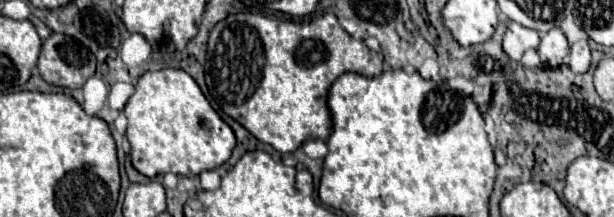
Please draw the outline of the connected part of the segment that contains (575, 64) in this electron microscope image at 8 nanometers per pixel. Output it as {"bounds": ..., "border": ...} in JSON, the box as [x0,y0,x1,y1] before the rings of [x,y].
{"bounds":[569,40,591,74],"border":[[[579,40],[577,44],[571,46],[571,54],[569,54],[569,68],[577,74],[583,74],[589,70],[591,64],[591,50],[587,40]]]}

